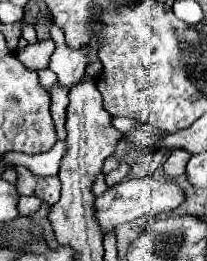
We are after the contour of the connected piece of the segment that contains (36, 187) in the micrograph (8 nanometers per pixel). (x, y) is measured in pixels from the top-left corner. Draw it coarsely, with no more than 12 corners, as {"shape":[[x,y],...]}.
{"shape":[[16,168],[16,188],[24,196],[38,196],[46,204],[60,198],[58,176],[36,176]]}

